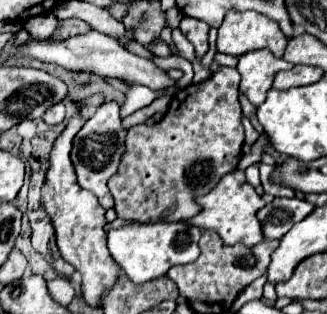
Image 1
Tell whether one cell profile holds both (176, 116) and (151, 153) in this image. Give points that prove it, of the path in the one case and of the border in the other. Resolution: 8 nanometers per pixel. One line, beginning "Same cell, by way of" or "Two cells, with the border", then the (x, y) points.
Same cell, by way of (147, 151)

